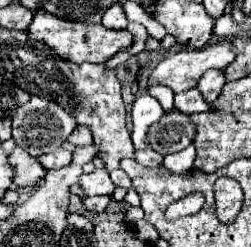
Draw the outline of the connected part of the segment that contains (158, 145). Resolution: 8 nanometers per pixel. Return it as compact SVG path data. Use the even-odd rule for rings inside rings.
M178 109L164 113L154 125L150 125L146 133L146 141L154 145L160 155L182 151L194 141L194 137L196 127L192 127L190 117Z

